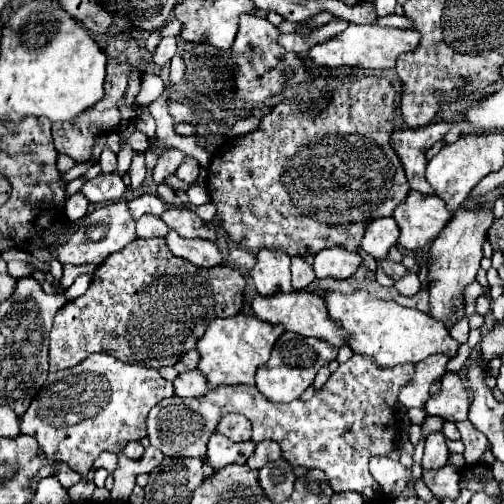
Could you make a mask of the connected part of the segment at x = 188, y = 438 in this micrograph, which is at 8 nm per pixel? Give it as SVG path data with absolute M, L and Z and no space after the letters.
M354 354L346 364L340 364L340 368L330 376L326 386L314 394L312 400L294 400L288 404L274 404L266 400L256 386L220 386L216 390L210 390L204 398L192 400L192 398L180 398L172 396L170 400L158 402L146 420L146 430L148 438L154 448L158 448L164 456L174 456L174 458L202 458L206 454L206 444L212 432L216 430L218 422L222 416L228 412L236 412L246 416L252 422L252 440L258 444L262 440L274 440L282 448L282 456L286 462L292 466L304 466L304 468L318 468L326 472L330 486L334 492L346 492L346 490L356 490L362 496L370 500L382 500L384 492L378 486L378 482L370 476L368 462L372 456L388 456L396 448L396 438L398 438L398 422L394 416L394 408L398 404L398 394L402 386L412 378L414 374L414 364L404 364L396 368L380 368L374 366L374 360L362 354Z

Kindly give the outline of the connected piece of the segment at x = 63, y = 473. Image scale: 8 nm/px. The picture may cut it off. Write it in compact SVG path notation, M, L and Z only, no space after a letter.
M56 462L54 464L54 478L64 486L64 488L70 488L74 486L78 480L80 480L80 474L70 470L68 464L62 464L62 462Z

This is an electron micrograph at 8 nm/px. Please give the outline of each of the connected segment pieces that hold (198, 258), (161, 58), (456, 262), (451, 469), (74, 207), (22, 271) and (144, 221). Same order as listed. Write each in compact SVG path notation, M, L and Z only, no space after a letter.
M174 230L166 236L166 240L174 256L180 256L200 268L214 268L214 266L224 264L224 258L214 242L198 240L198 238L186 240L186 238L180 238Z
M164 38L154 54L154 64L156 66L164 66L166 62L172 60L172 56L176 54L176 38Z
M490 208L480 210L456 210L450 218L450 224L438 234L430 248L430 272L432 284L430 284L430 316L436 320L444 320L450 316L452 308L458 308L458 316L464 316L464 296L462 290L466 284L474 282L476 272L480 268L482 260L482 244L486 242L486 232L490 224L494 222Z
M446 464L444 468L440 468L436 472L432 472L432 470L424 472L422 478L424 478L426 486L432 490L434 498L438 502L442 502L446 498L450 498L450 500L458 498L460 486L458 486L458 470L456 470L456 466Z
M82 192L70 196L70 202L66 202L66 216L70 216L68 220L76 222L76 220L84 218L86 212L88 212L88 204L90 202L88 202L88 198Z
M10 262L8 264L8 274L14 278L24 278L24 276L32 276L34 266L26 264L26 262Z
M142 216L142 218L136 220L136 234L138 234L138 238L166 236L168 232L170 232L170 226L166 226L160 216Z

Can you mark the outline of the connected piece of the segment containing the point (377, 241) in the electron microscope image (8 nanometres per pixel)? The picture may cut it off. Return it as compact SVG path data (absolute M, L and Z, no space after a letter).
M388 216L388 218L378 218L372 220L366 226L364 238L362 238L362 250L366 250L370 256L374 256L376 260L384 260L388 250L392 246L396 246L398 242L398 224Z

